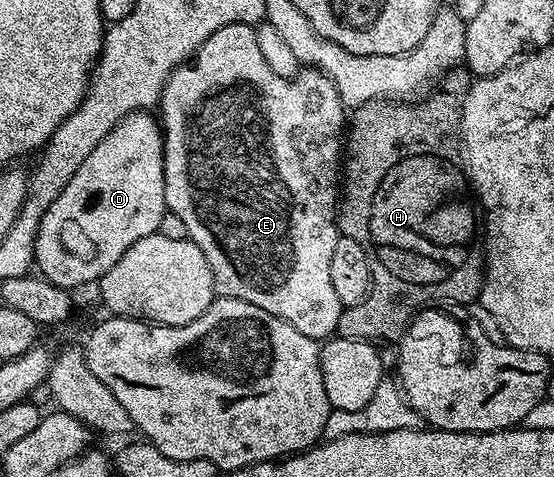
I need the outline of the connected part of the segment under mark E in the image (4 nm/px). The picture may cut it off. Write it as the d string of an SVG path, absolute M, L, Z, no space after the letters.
M245 23L227 24L219 28L197 49L190 61L176 66L166 80L159 99L159 121L165 139L165 205L168 213L179 216L187 227L190 242L207 256L211 264L213 293L223 298L247 300L271 316L279 316L314 340L325 340L336 335L339 316L343 309L335 288L331 285L331 252L339 237L337 211L339 209L339 167L343 162L343 131L347 126L347 107L337 94L336 84L328 74L312 68L302 69L294 78L275 76L267 68L267 60L259 52L259 40L253 26Z

